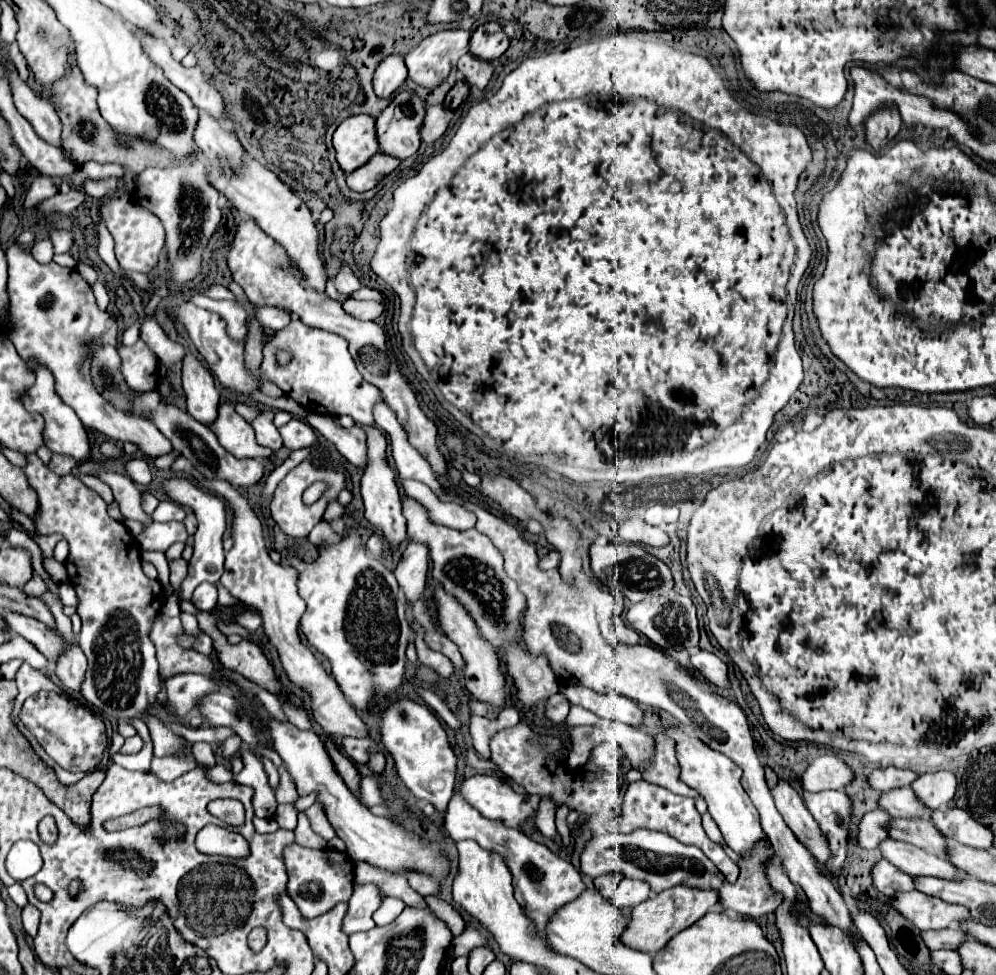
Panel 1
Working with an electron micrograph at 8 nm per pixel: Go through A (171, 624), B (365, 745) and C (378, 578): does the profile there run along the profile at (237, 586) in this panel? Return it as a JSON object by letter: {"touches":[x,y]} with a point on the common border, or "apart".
{"A":"apart","B":{"touches":[355,737]},"C":{"touches":[298,591]}}

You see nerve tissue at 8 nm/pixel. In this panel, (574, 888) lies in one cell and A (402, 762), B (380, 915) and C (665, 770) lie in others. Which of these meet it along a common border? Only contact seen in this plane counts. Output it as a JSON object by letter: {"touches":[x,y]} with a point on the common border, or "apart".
{"A":{"touches":[448,804]},"B":"apart","C":"apart"}

